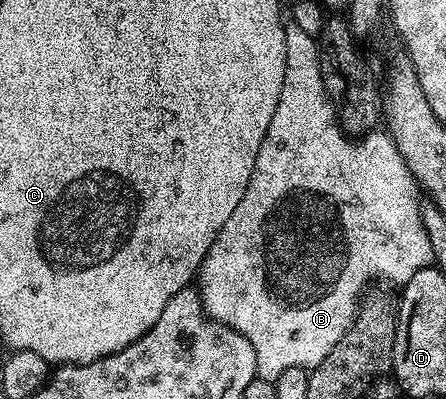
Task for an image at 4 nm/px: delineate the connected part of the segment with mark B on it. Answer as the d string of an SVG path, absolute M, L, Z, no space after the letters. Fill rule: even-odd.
M287 27L284 90L280 90L276 114L272 114L272 122L268 122L264 142L260 142L260 154L256 154L256 166L252 170L252 178L248 178L248 190L244 190L244 198L240 198L236 210L232 210L228 217L228 222L224 222L220 234L216 234L216 242L212 242L200 269L202 304L214 319L230 325L235 332L242 332L252 342L252 350L256 350L259 380L276 381L284 370L292 367L305 370L317 368L320 362L324 362L324 358L328 358L330 351L345 338L359 315L358 295L366 282L366 268L392 268L372 248L368 248L368 236L358 236L358 228L382 228L382 204L374 204L374 180L382 180L382 164L399 164L403 160L402 155L397 152L395 156L390 156L390 147L394 141L385 131L367 131L363 140L349 140L346 137L349 136L347 129L342 127L322 81L318 53L318 41L315 37L304 34L304 30L299 28Z

